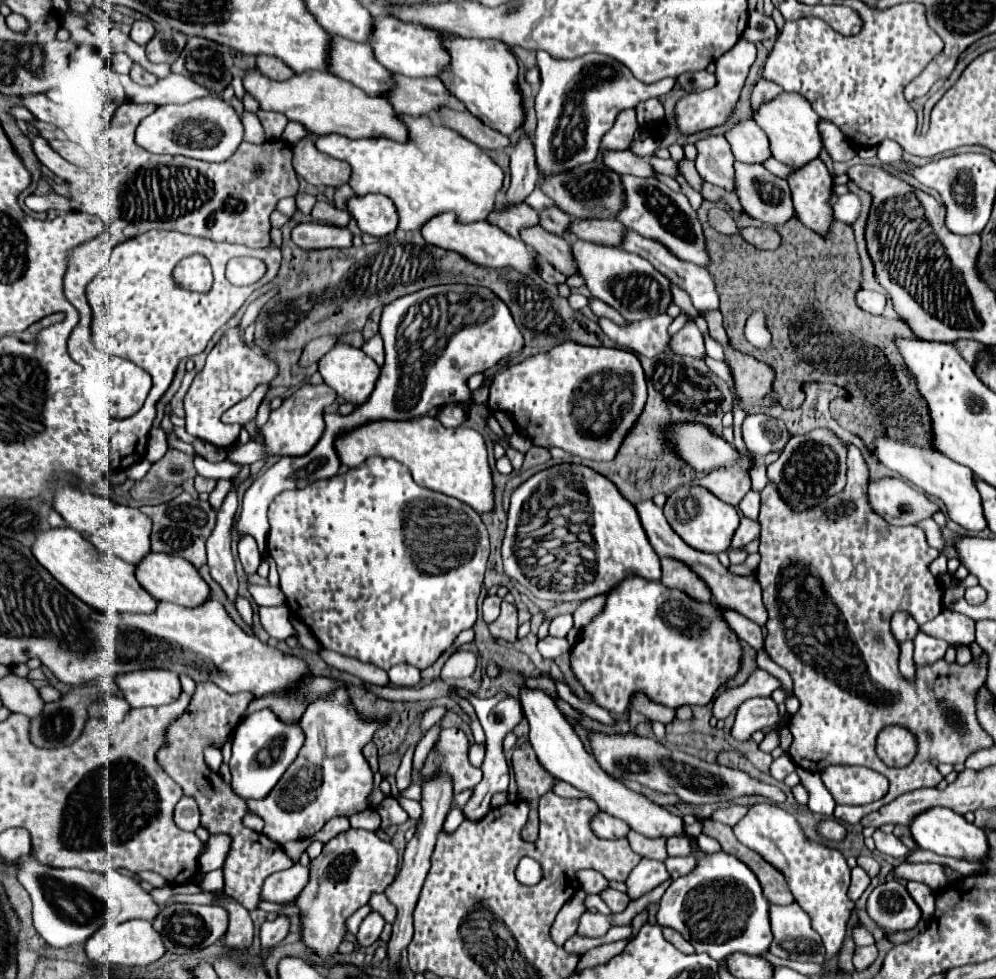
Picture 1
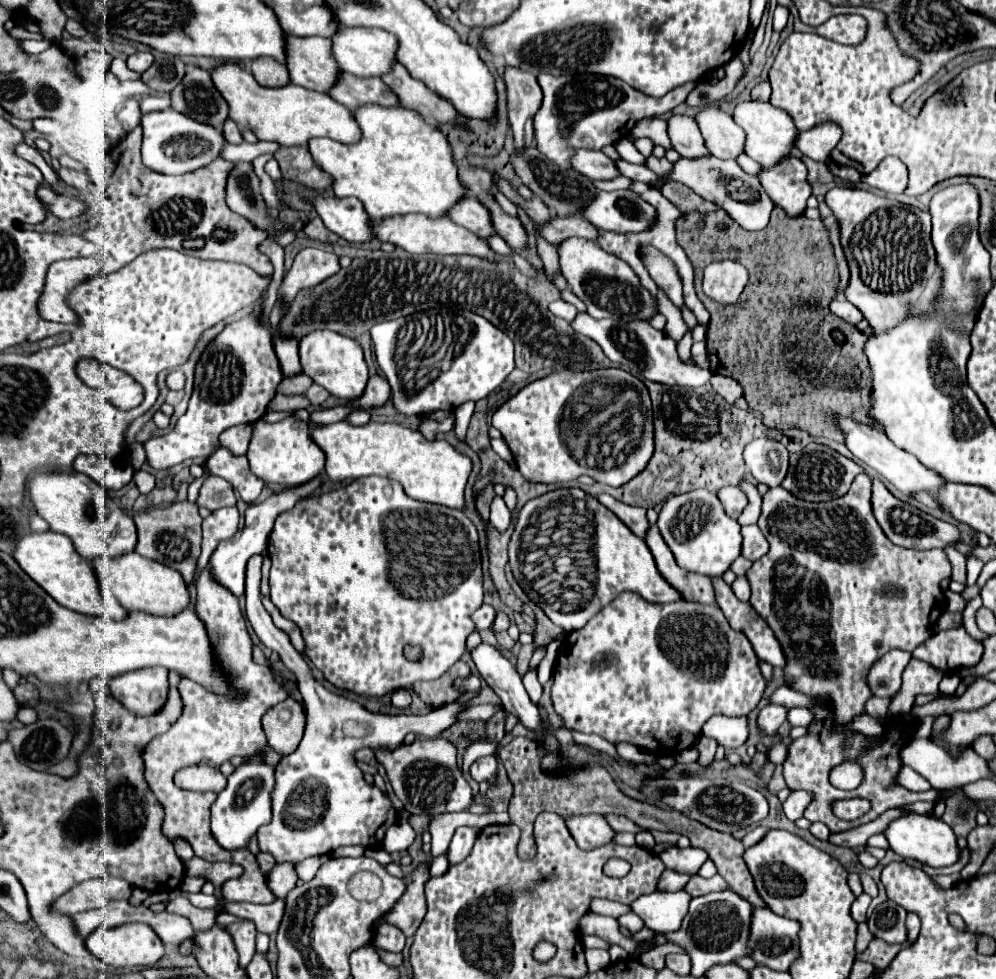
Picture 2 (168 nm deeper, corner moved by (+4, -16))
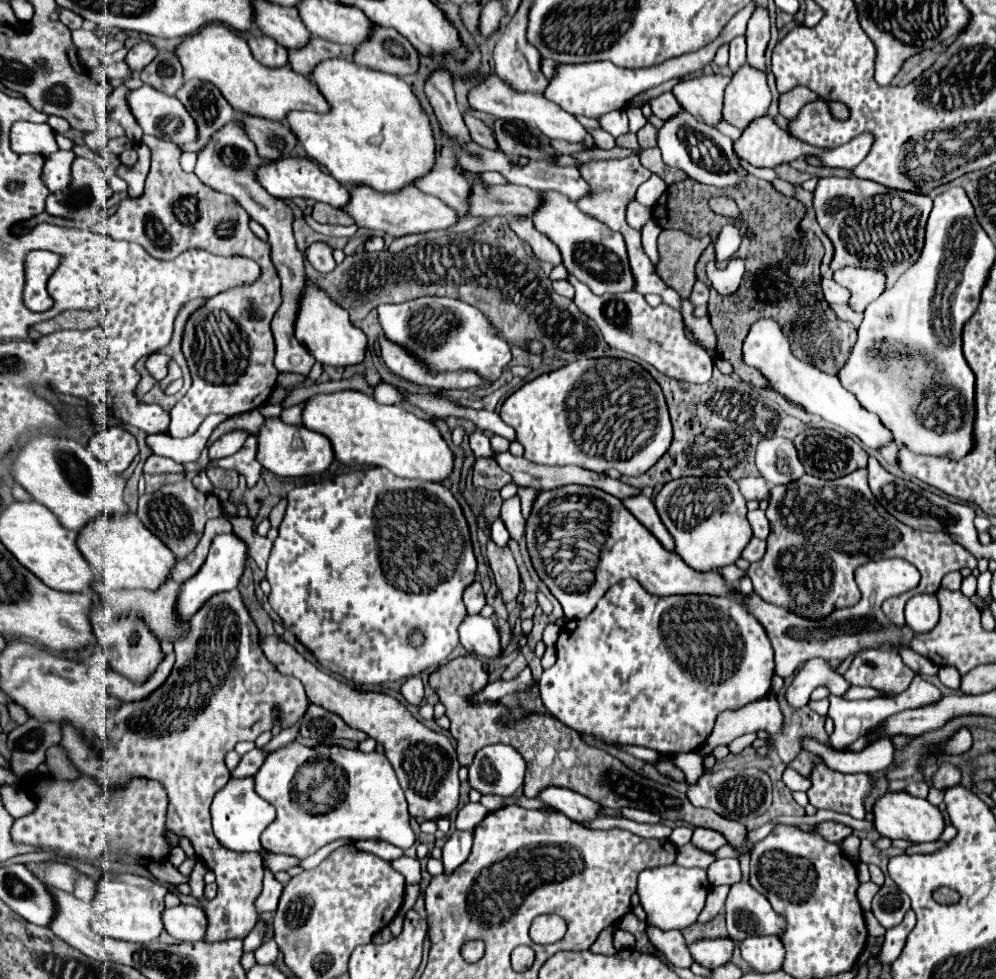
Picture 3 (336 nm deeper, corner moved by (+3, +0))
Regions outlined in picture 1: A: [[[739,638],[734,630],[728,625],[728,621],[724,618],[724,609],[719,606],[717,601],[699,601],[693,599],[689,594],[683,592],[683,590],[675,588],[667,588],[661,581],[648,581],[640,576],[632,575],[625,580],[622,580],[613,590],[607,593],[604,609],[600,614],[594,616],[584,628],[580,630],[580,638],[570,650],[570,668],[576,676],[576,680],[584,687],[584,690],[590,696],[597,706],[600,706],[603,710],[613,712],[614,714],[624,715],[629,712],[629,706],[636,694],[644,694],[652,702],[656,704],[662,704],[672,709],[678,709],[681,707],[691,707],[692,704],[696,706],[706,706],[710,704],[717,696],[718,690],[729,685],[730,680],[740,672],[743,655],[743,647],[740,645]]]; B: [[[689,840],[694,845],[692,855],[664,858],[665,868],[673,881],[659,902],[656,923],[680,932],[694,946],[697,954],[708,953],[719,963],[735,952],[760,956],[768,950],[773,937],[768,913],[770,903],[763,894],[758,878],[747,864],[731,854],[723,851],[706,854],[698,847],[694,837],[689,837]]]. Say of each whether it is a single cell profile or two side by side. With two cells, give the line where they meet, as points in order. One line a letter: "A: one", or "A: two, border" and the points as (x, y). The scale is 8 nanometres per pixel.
A: one
B: two, border (693, 854), (696, 859), (695, 866), (685, 875), (680, 875), (673, 881)

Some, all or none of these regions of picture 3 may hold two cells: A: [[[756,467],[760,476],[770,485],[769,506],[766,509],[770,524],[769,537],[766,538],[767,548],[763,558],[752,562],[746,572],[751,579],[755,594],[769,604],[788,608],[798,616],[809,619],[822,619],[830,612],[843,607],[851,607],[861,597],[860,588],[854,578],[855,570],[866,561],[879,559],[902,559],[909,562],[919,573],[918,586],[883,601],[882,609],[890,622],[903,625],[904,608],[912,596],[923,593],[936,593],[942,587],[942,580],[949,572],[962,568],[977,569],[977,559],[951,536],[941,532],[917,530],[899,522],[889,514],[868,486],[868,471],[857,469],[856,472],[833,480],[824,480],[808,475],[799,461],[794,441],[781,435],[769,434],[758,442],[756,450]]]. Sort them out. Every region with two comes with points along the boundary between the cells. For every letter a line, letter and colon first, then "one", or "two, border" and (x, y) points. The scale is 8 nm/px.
A: two, border (805, 472), (794, 482), (773, 485), (771, 487)

